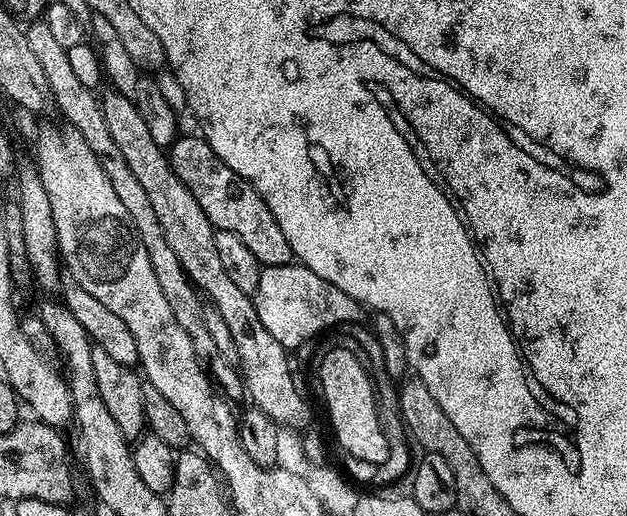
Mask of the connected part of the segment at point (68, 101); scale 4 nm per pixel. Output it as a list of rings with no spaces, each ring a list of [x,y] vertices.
[[[34,21],[29,26],[25,28],[28,46],[32,48],[32,54],[36,57],[36,61],[40,61],[40,69],[44,69],[44,77],[48,77],[53,106],[55,108],[58,106],[59,113],[70,122],[67,124],[72,130],[80,133],[80,137],[84,137],[88,149],[92,149],[96,161],[100,161],[100,169],[104,169],[108,181],[112,181],[112,190],[119,195],[122,191],[122,163],[124,157],[120,153],[116,141],[112,141],[112,136],[108,134],[108,124],[104,121],[99,96],[75,77],[68,62],[67,47],[59,45],[52,38],[52,32],[48,30],[48,25],[44,21]]]

